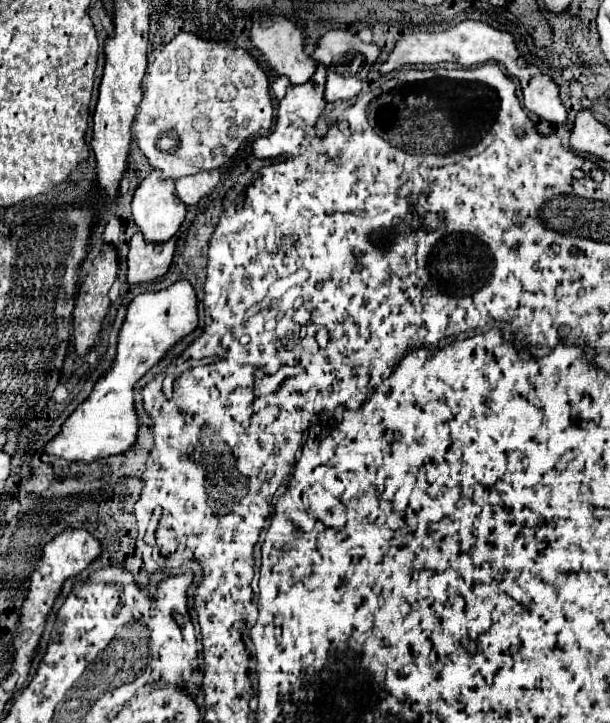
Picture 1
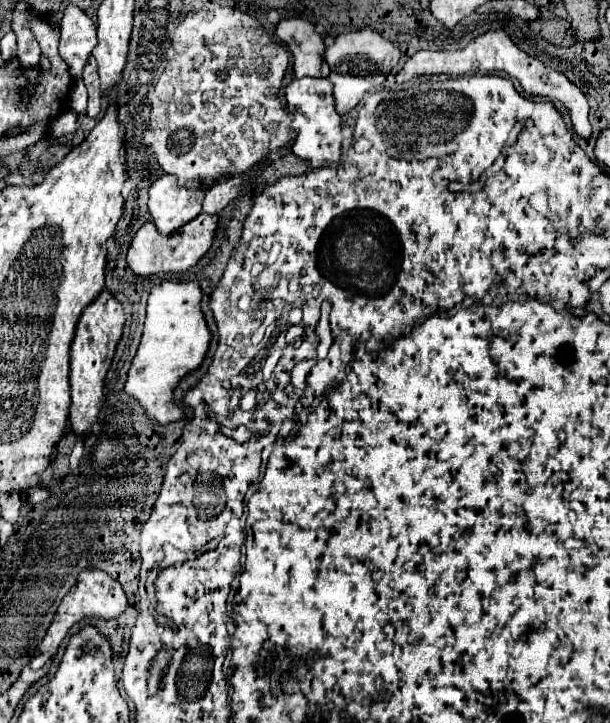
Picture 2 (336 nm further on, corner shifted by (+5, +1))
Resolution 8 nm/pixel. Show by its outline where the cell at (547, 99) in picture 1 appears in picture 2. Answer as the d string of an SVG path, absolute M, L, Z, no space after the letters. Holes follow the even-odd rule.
M491 30L477 40L473 40L467 48L457 50L457 52L431 52L431 50L421 50L413 58L407 60L403 70L397 74L397 82L405 84L417 76L433 76L433 74L449 74L449 76L463 76L463 74L485 74L485 72L505 72L511 78L517 78L523 86L523 90L531 96L541 96L549 100L559 100L565 104L565 108L571 114L573 128L581 138L591 136L591 124L589 124L589 102L585 94L567 80L561 72L545 66L537 58L529 56L527 52L519 50L513 40L503 32L503 30Z

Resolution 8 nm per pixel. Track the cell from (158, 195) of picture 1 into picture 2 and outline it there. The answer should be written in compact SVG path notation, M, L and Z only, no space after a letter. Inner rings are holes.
M171 174L161 176L149 190L149 212L151 218L161 234L177 232L177 228L183 228L189 220L197 218L201 214L201 204L205 198L205 190L189 190L177 184L177 178Z

